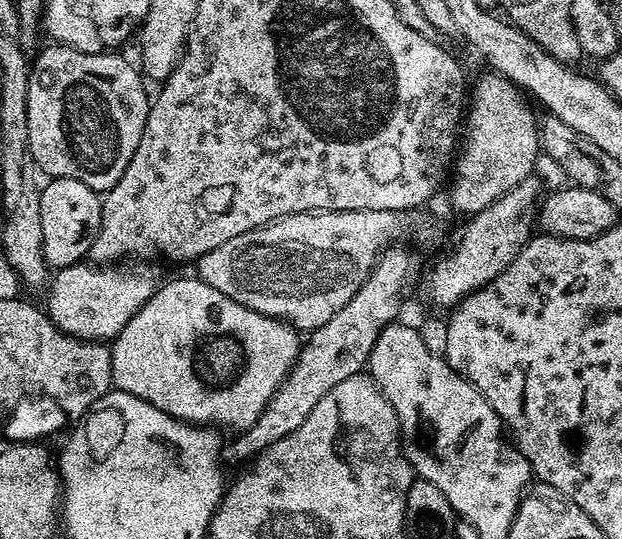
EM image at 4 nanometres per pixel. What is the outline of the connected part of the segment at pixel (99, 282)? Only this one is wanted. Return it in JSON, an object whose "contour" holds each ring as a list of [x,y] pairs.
{"contour":[[[79,263],[57,270],[48,282],[45,312],[49,313],[52,324],[68,335],[81,341],[109,342],[118,336],[124,323],[148,303],[160,284],[160,278],[149,269],[149,264],[142,263],[137,267],[139,269]]]}

